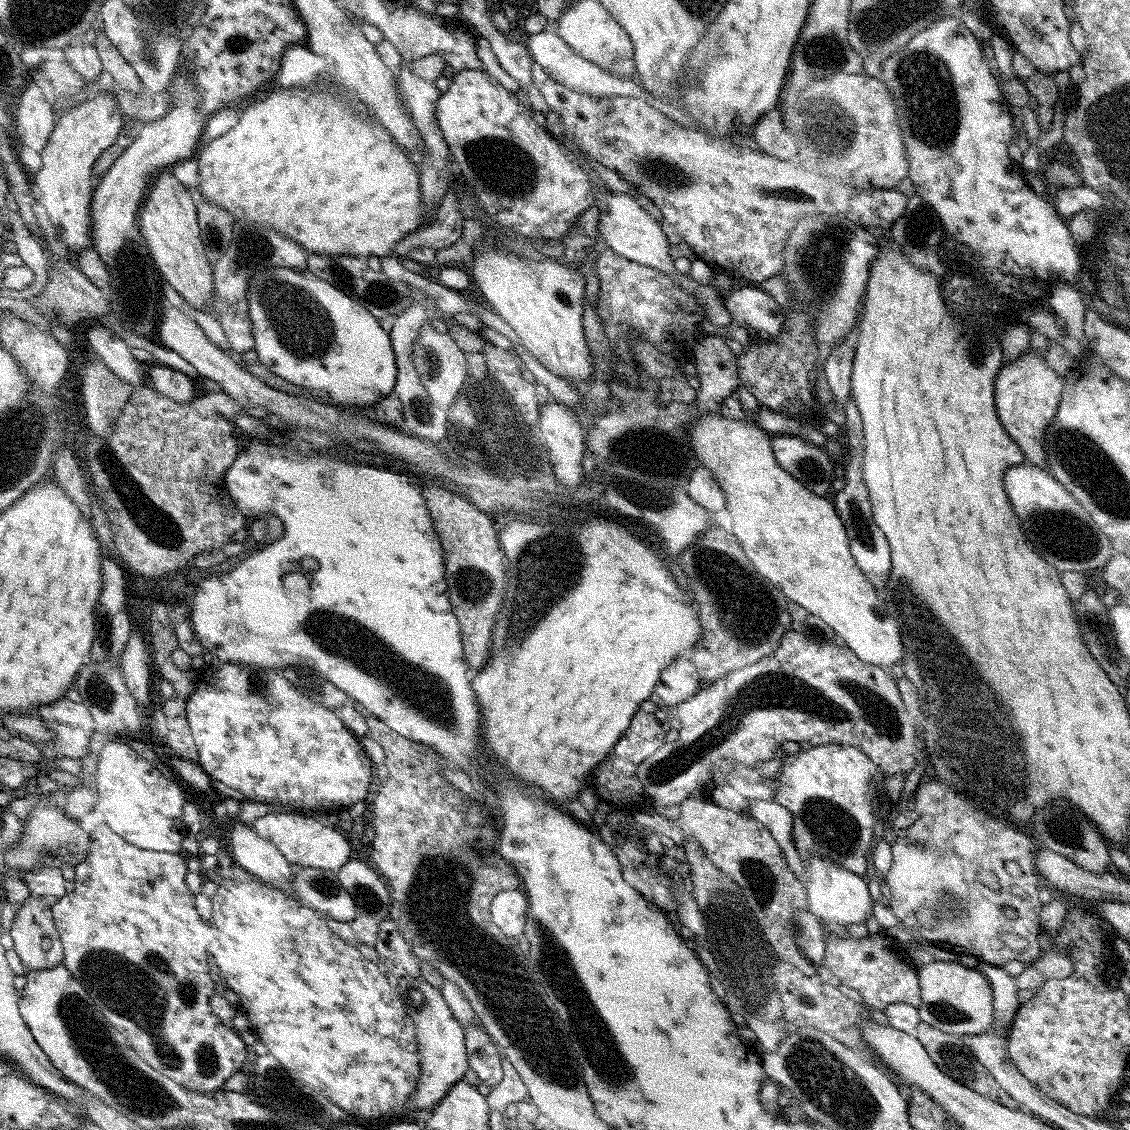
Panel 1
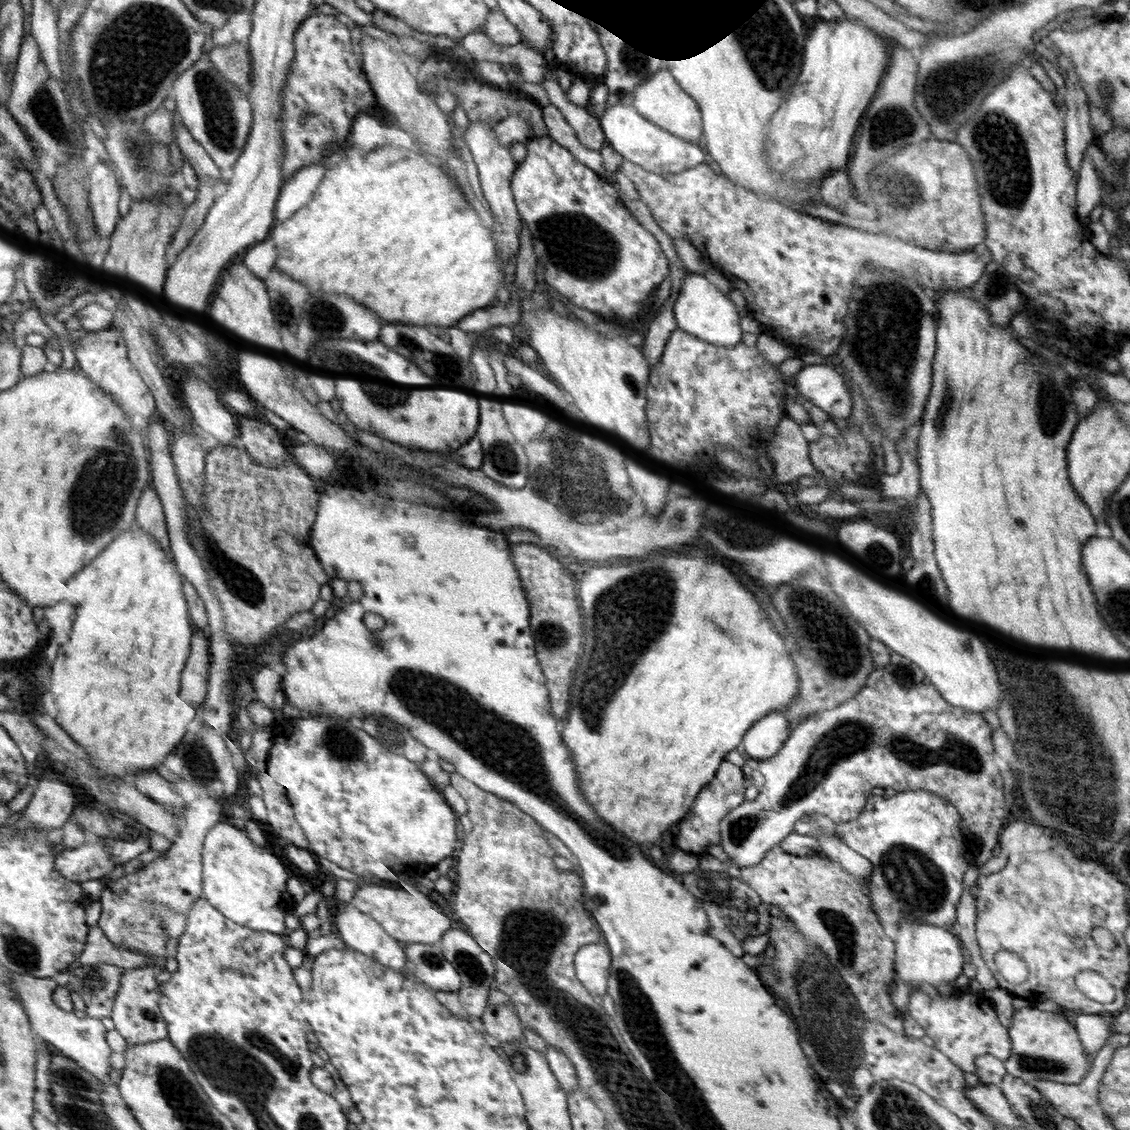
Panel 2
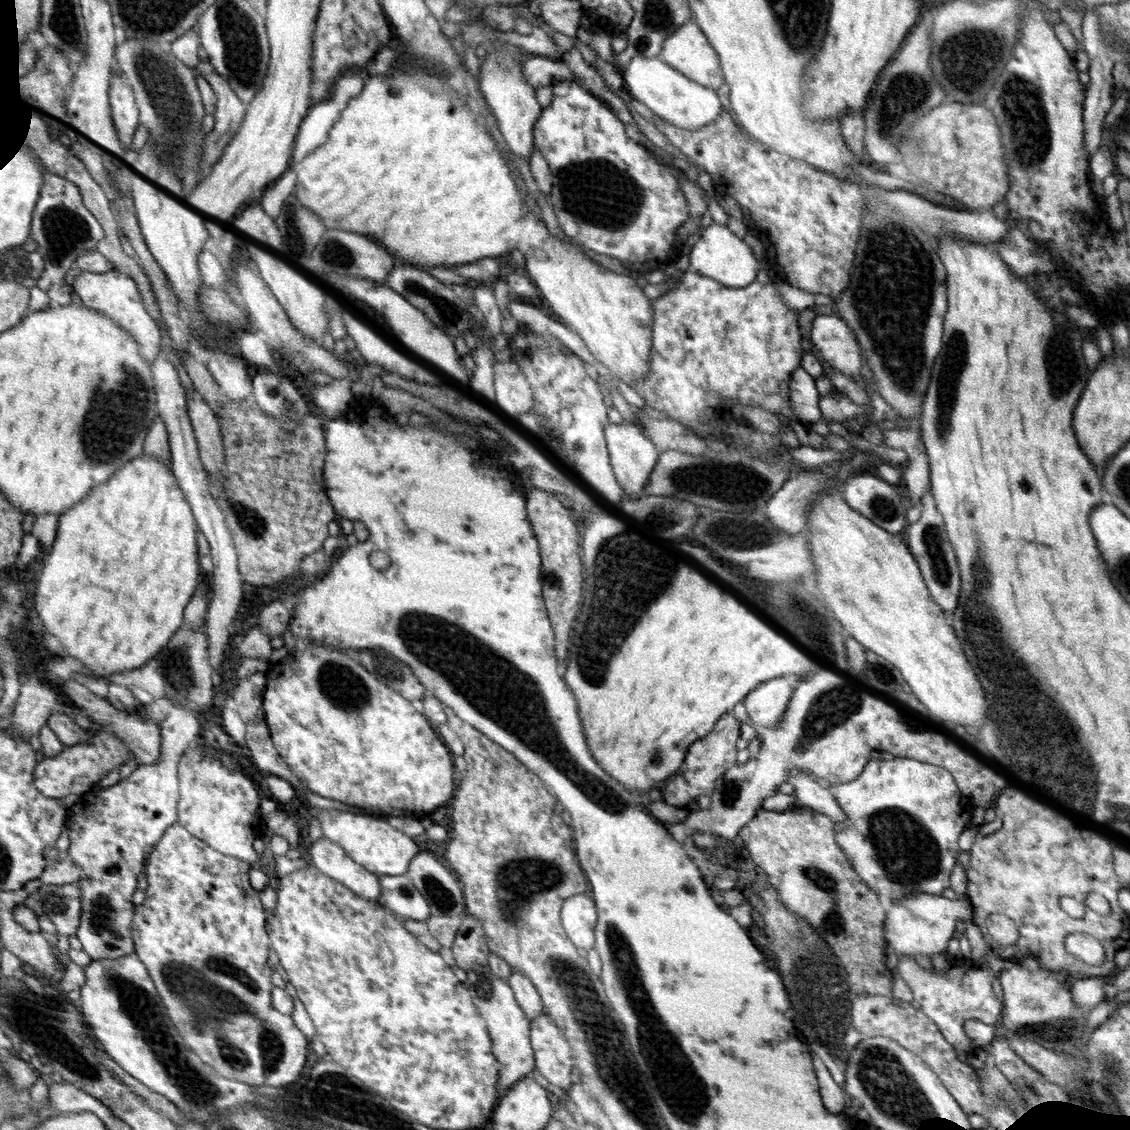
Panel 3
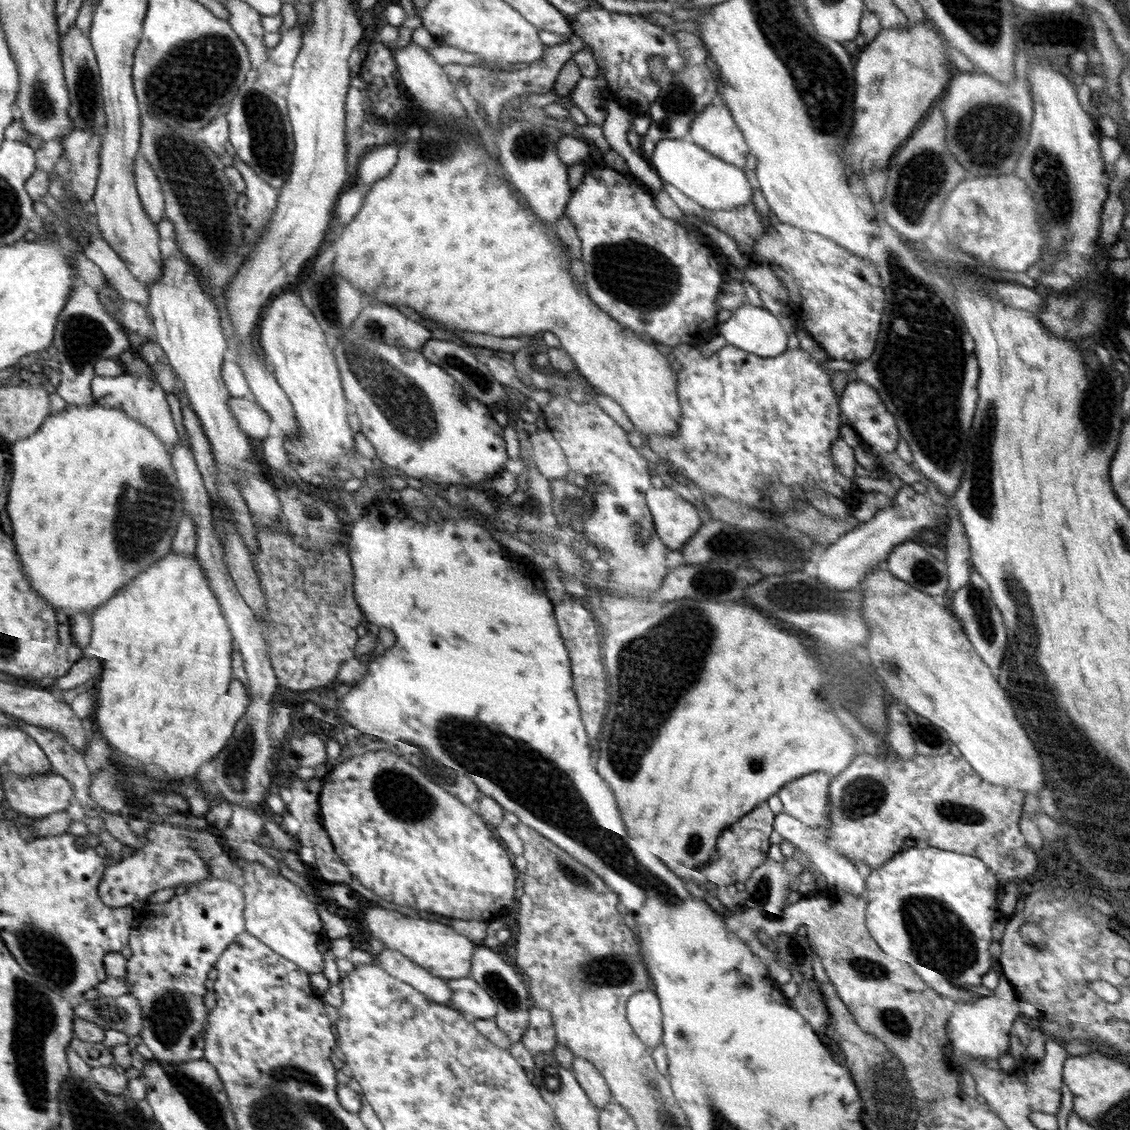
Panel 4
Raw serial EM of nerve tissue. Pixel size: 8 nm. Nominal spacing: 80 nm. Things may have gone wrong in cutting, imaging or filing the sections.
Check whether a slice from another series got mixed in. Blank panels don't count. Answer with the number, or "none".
none

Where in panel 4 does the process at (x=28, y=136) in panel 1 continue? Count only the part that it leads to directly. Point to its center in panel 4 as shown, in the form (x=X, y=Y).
(x=147, y=185)

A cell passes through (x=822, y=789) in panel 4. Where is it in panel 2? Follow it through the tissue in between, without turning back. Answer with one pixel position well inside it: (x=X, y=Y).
(x=764, y=739)

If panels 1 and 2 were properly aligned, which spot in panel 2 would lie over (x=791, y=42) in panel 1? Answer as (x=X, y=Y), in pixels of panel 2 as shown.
(x=862, y=108)

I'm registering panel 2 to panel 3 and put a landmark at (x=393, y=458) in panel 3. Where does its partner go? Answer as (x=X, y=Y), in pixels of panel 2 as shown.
(x=382, y=519)

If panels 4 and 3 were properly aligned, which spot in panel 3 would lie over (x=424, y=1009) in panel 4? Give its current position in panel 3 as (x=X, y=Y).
(x=358, y=906)

